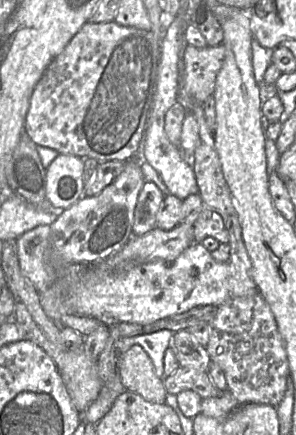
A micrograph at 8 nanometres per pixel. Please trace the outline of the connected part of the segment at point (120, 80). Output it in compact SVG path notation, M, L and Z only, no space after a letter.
M115 20L104 23L86 22L73 36L64 50L51 61L35 85L25 118L24 134L34 144L54 149L59 154L75 155L80 158L93 158L99 162L111 160L127 162L135 158L138 156L138 152L141 149L141 141L145 135L153 96L157 87L160 61L161 40L152 30L123 26Z

